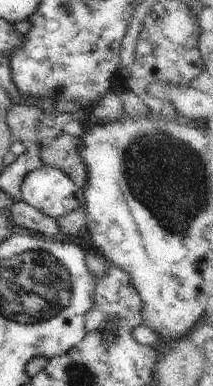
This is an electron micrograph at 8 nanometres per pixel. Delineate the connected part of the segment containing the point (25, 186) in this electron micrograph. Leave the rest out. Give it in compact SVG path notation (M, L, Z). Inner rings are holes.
M44 166L30 172L20 187L21 200L42 214L59 219L84 203L82 189L62 170Z

